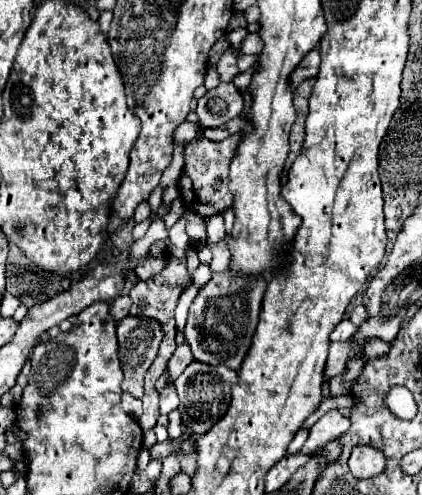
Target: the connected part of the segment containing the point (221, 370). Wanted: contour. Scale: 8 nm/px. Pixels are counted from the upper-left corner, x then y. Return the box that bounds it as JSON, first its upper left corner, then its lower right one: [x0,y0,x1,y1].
[175,362,239,434]

